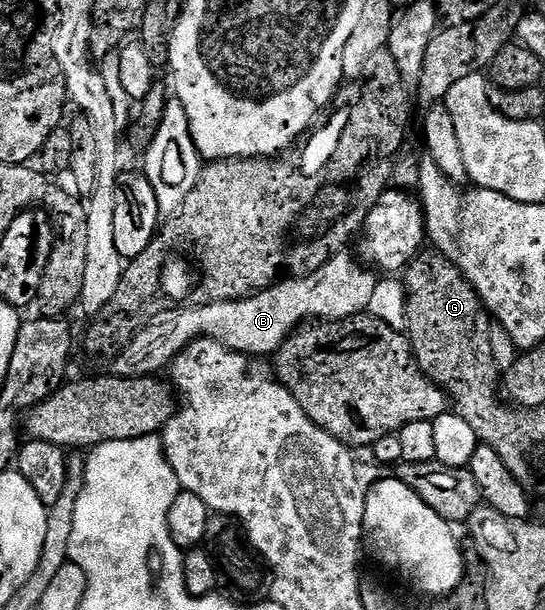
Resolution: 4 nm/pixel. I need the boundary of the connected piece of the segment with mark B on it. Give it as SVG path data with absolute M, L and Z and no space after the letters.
M347 251L338 253L329 263L307 277L280 280L271 288L242 297L240 301L180 309L160 317L145 326L114 358L114 376L150 377L158 374L170 366L186 345L198 341L200 337L210 337L234 353L274 355L304 323L316 319L324 322L345 321L348 317L366 314L370 310L378 278L372 270L363 270L364 266L358 260L355 262L349 254Z

